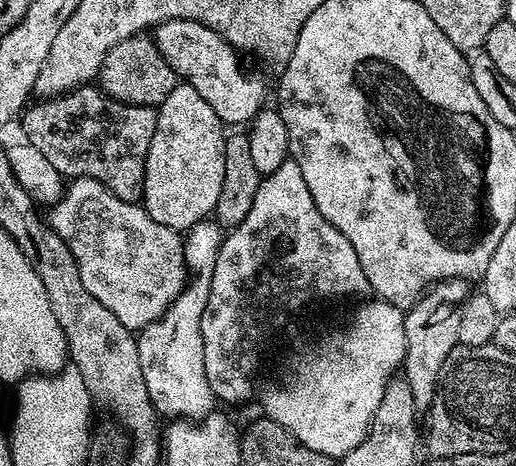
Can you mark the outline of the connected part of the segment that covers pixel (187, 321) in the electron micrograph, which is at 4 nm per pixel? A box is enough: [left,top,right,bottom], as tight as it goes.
[137,218,224,421]

